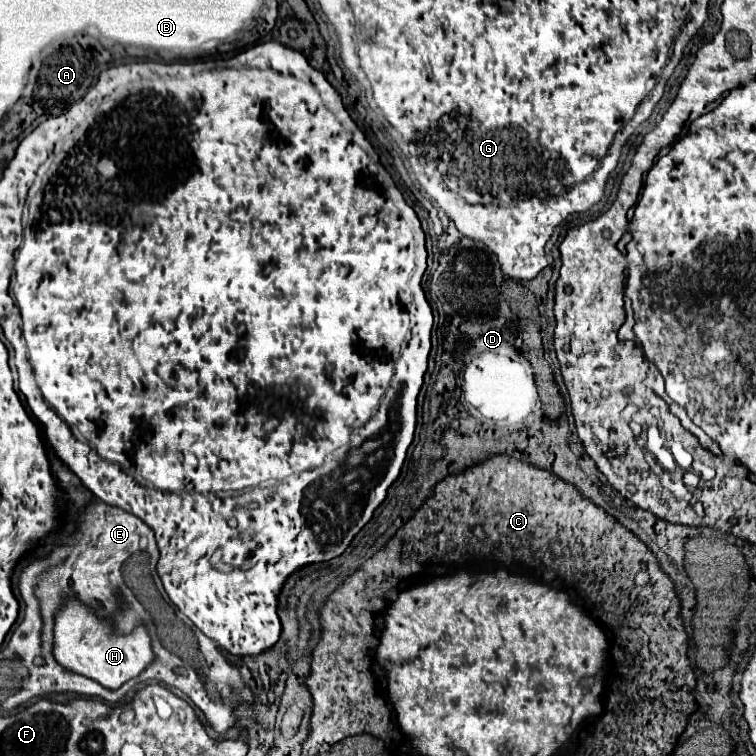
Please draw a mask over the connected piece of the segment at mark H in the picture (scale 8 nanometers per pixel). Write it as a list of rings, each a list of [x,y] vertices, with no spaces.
[[[73,598],[67,600],[65,608],[55,620],[55,660],[77,674],[97,680],[99,684],[115,690],[123,682],[135,678],[151,660],[151,638],[145,628],[133,630],[129,636],[117,636],[109,624],[99,620],[93,610]]]

